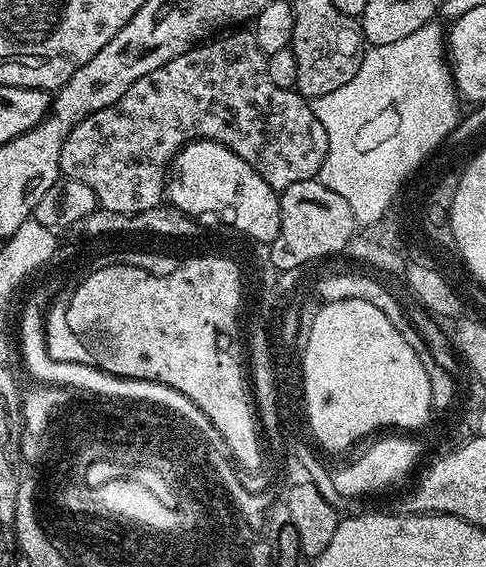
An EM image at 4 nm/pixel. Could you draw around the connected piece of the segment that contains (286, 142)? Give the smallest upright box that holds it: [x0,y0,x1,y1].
[59,33,327,214]

